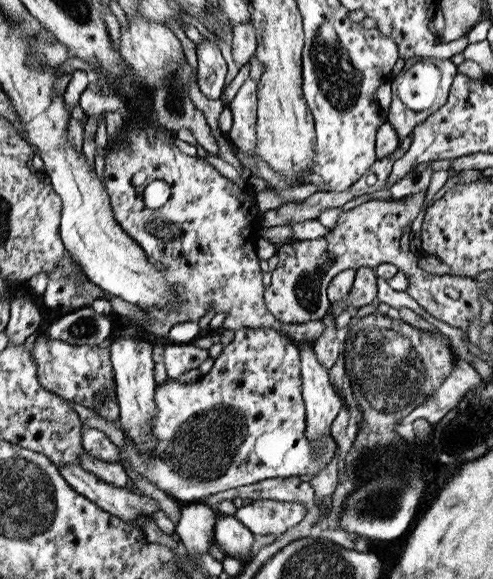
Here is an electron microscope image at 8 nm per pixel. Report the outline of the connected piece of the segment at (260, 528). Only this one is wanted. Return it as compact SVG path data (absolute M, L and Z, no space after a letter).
M259 499L237 509L233 517L237 517L257 537L269 533L283 535L289 527L301 523L307 515L309 507L305 503Z

